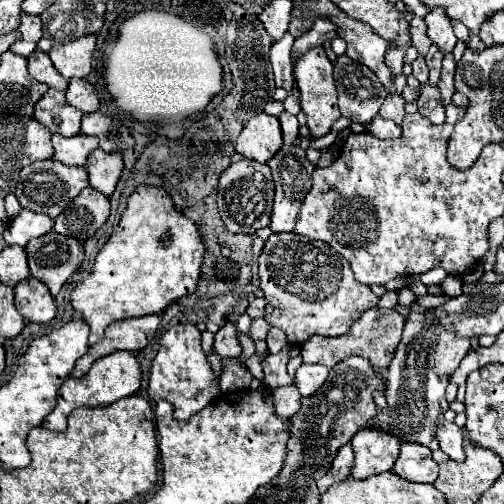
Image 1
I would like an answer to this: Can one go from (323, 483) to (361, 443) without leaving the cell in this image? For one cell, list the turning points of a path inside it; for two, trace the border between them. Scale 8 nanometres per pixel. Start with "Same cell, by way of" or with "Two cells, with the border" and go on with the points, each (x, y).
Two cells, with the border (350, 443), (352, 445), (352, 450), (354, 451), (355, 456), (353, 461), (353, 468), (350, 472), (350, 475)

